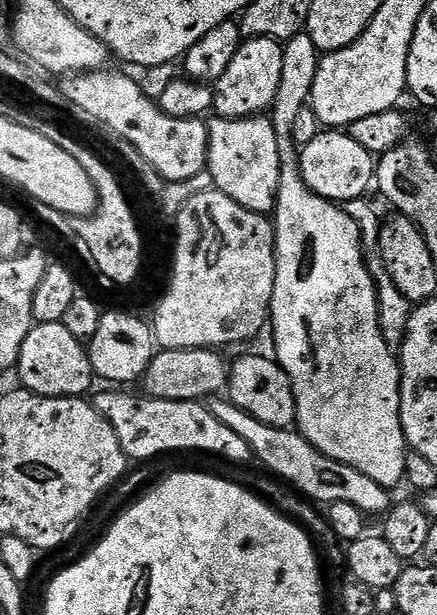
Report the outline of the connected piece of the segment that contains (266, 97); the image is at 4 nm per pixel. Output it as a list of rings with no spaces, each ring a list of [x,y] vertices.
[[[250,38],[242,41],[235,60],[223,72],[213,90],[213,110],[222,118],[252,118],[261,116],[272,107],[279,84],[283,80],[285,47],[270,38]]]

